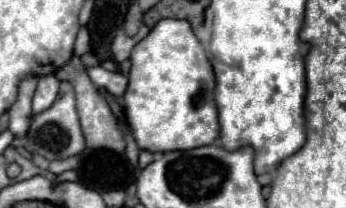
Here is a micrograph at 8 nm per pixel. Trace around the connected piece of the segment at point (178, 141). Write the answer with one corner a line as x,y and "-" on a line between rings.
162,19
130,53
128,87
120,97
128,127
140,149
158,153
196,149
218,139
214,71
188,21

